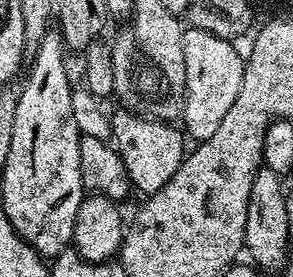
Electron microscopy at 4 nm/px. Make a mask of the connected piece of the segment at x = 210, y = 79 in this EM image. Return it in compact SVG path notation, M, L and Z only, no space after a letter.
M188 27L183 33L185 98L181 124L186 135L190 139L192 136L192 141L213 138L217 126L221 126L221 118L225 118L229 106L233 106L233 98L237 98L237 90L241 90L245 60L241 52L239 56L235 47L232 41L217 38L200 28Z

